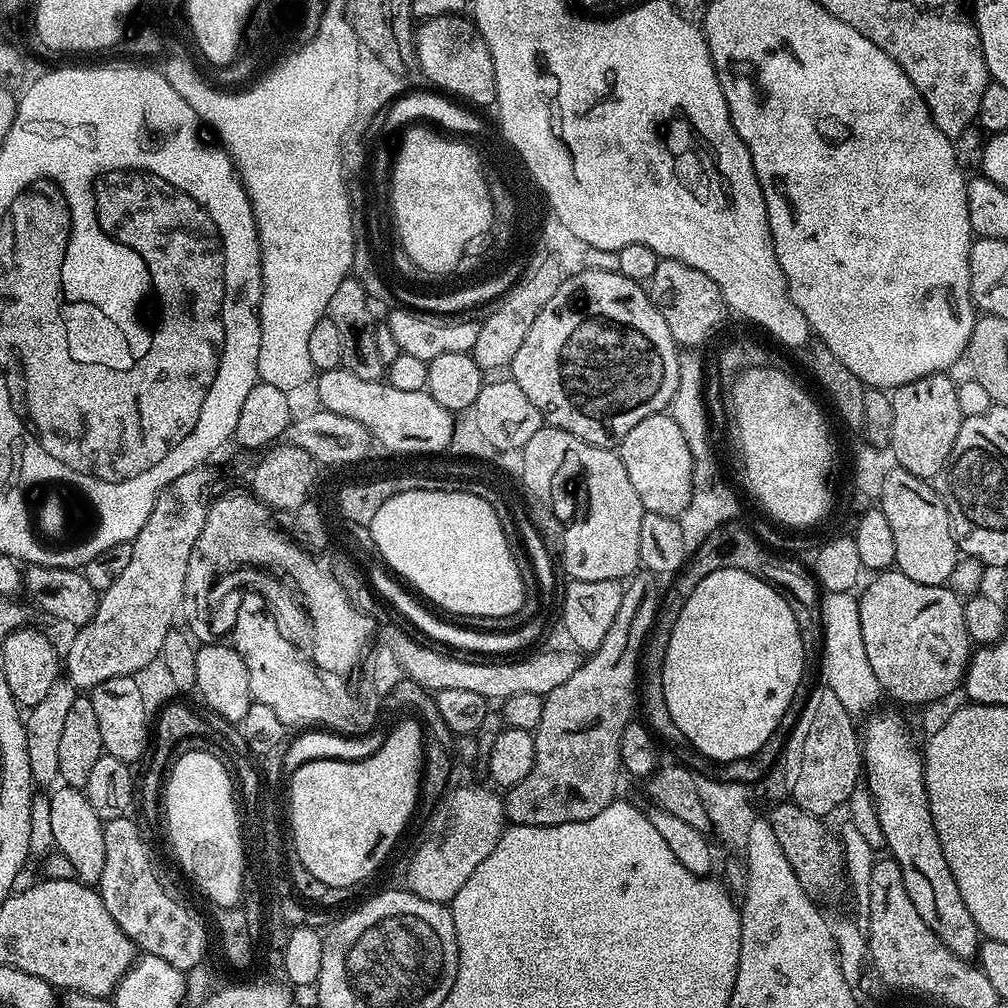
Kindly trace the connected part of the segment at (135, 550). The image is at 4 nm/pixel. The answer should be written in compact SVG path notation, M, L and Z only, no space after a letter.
M177 481L161 490L146 524L131 541L131 559L125 572L99 595L100 602L94 618L73 633L75 636L67 652L64 652L65 677L78 690L91 690L110 678L137 675L136 672L157 661L166 634L172 630L172 620L183 603L186 567L189 566L194 542L205 526L206 514L212 501L211 492L210 483L188 487Z

